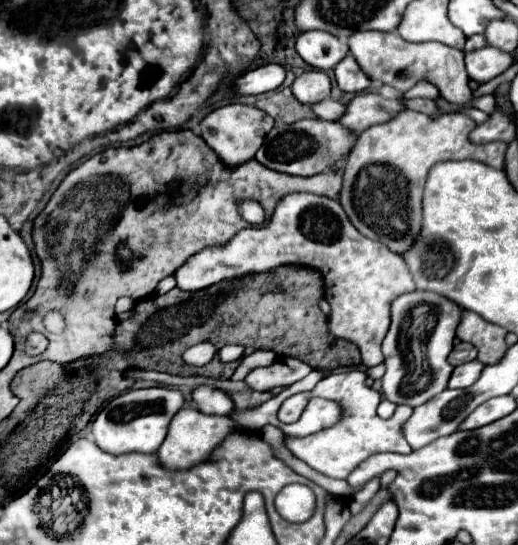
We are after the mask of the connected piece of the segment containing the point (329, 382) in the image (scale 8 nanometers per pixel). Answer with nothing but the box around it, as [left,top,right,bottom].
[281,373,412,479]

